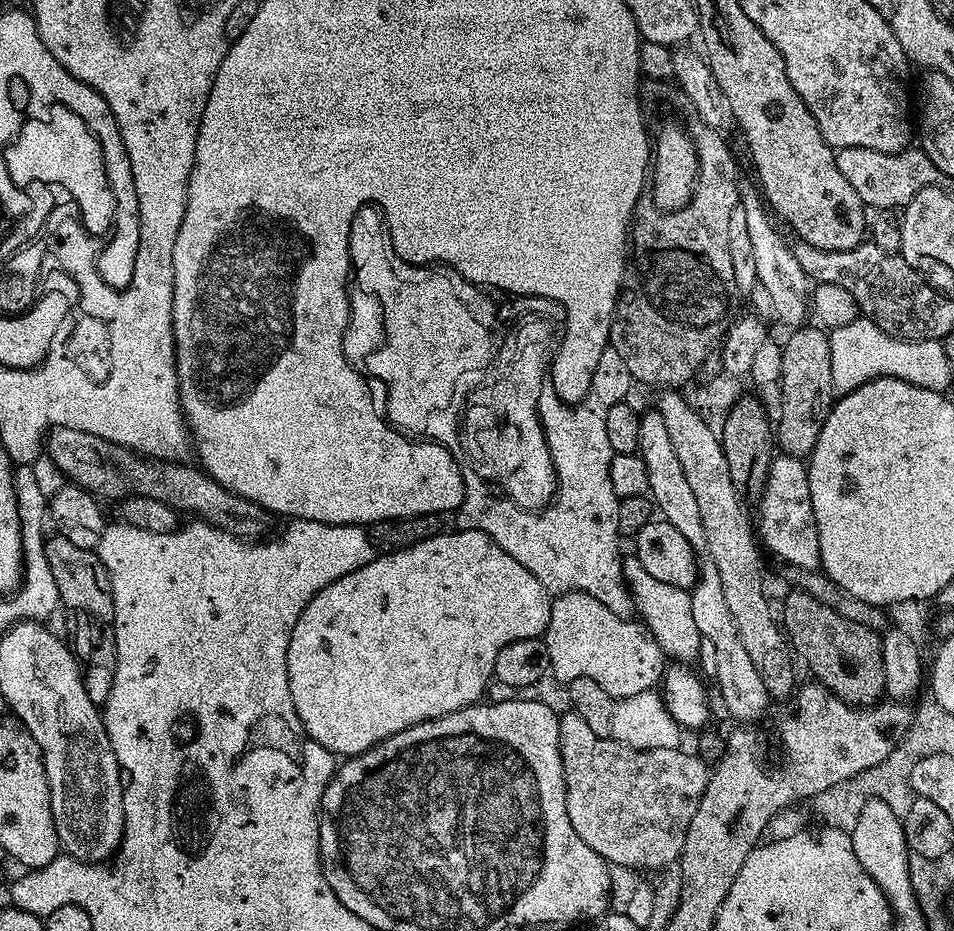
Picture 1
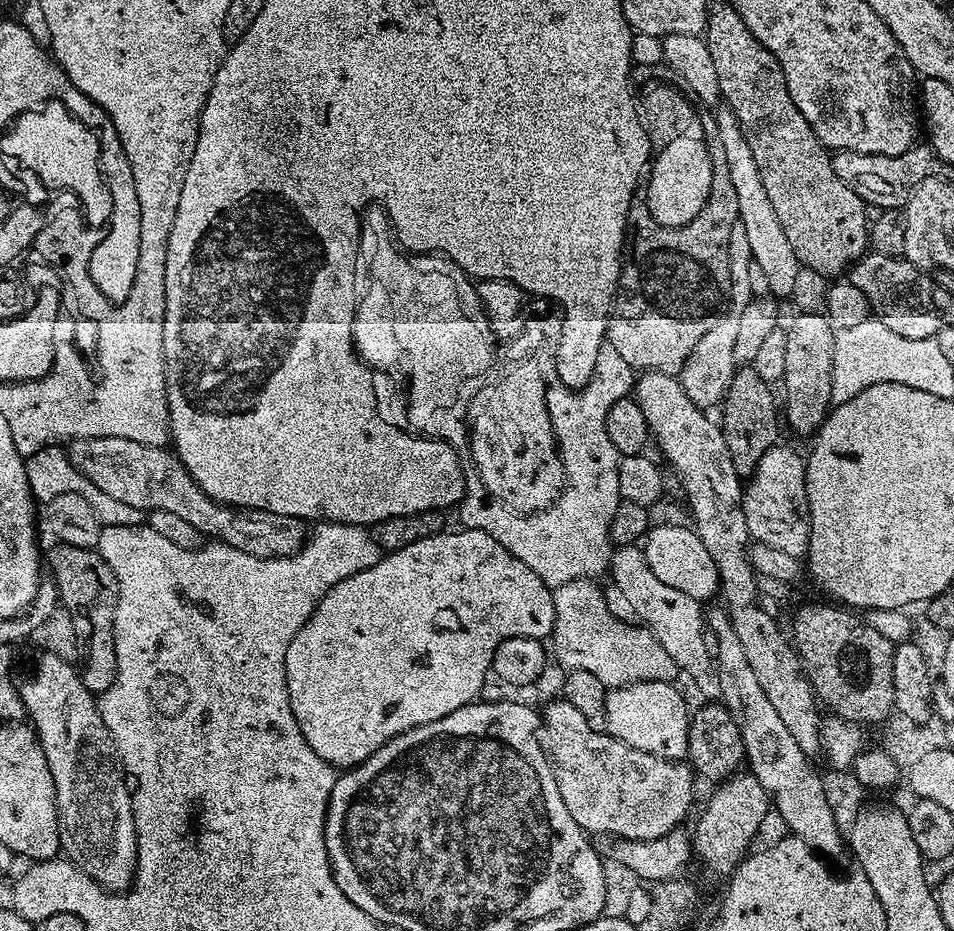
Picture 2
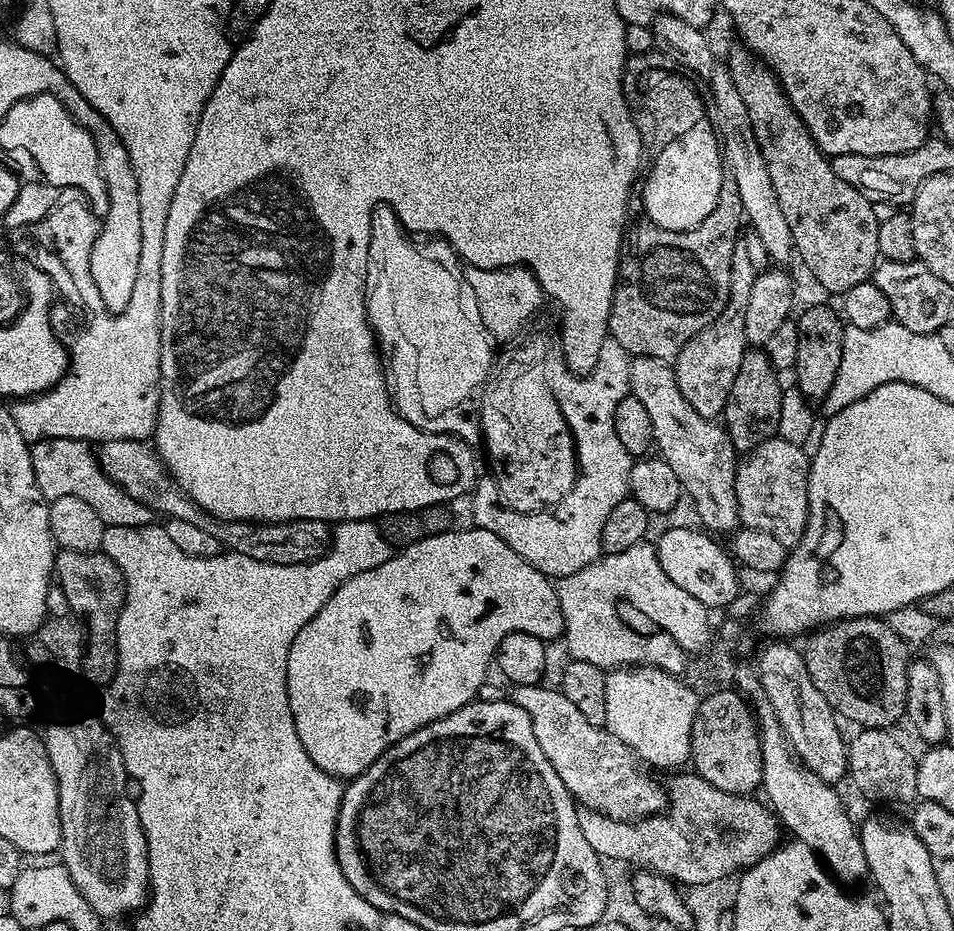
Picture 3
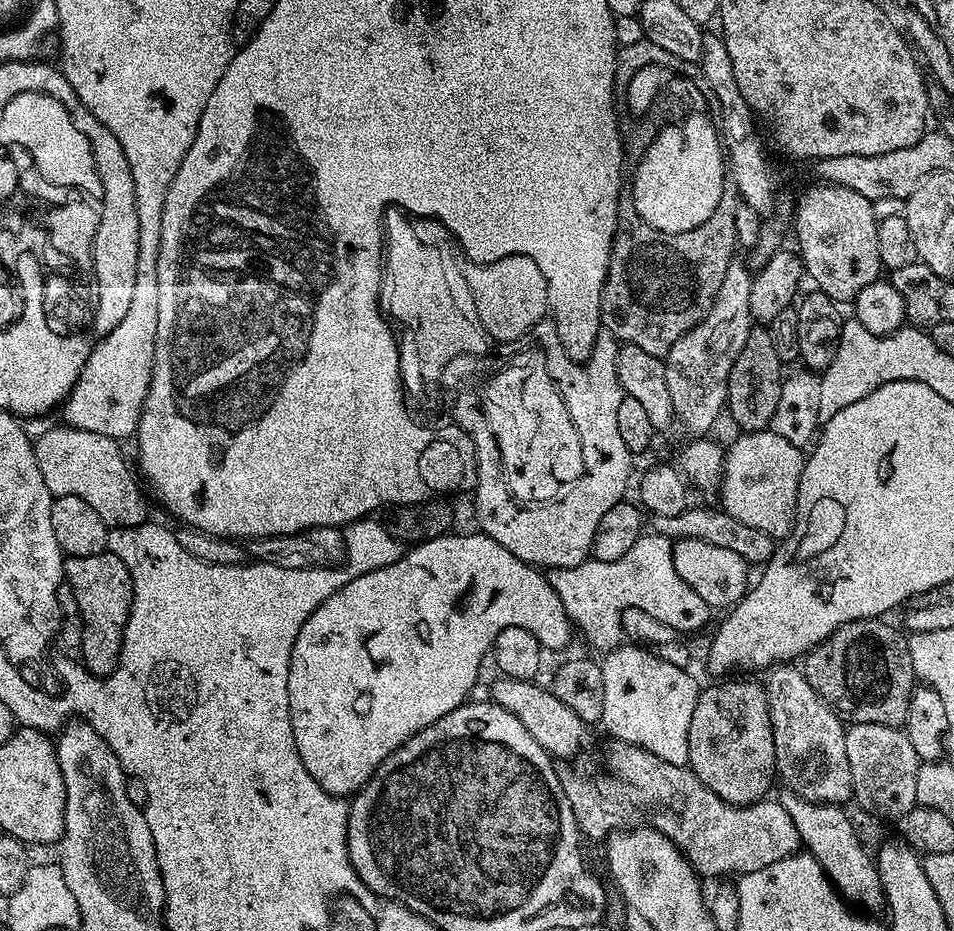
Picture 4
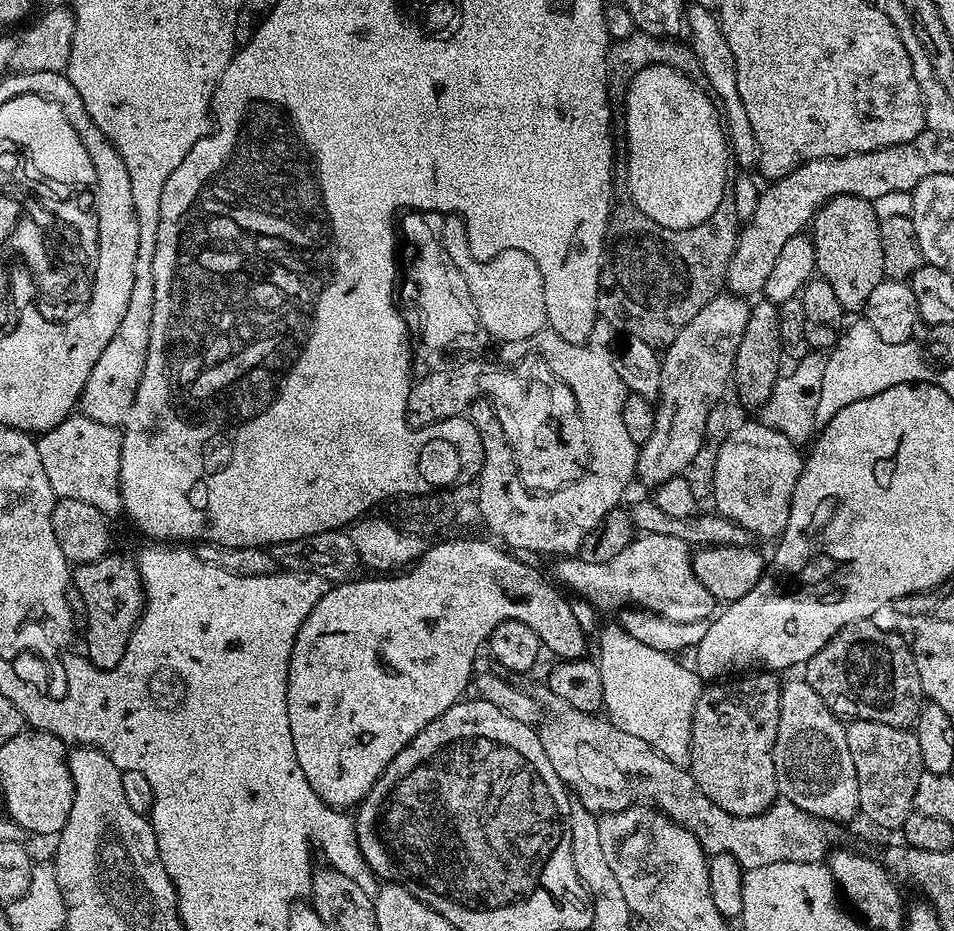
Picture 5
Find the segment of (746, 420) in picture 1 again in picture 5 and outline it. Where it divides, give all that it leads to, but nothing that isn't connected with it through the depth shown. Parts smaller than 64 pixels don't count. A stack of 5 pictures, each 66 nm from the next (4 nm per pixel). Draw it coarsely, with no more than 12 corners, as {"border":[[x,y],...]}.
{"border":[[748,309],[731,383],[759,410],[782,375],[780,310]]}

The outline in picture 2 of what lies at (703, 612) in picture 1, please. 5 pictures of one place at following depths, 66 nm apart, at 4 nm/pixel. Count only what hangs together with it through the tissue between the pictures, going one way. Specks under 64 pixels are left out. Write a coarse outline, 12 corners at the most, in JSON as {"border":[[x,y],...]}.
{"border":[[723,607],[716,635],[721,701],[750,775],[787,831],[821,857],[846,836],[821,773],[766,698]]}

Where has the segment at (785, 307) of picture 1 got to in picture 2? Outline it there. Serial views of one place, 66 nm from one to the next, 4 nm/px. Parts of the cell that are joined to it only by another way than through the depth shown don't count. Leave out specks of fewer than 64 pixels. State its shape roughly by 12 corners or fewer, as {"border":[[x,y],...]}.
{"border":[[727,106],[715,109],[726,170],[752,258],[773,297],[802,265],[766,194],[754,150]]}

